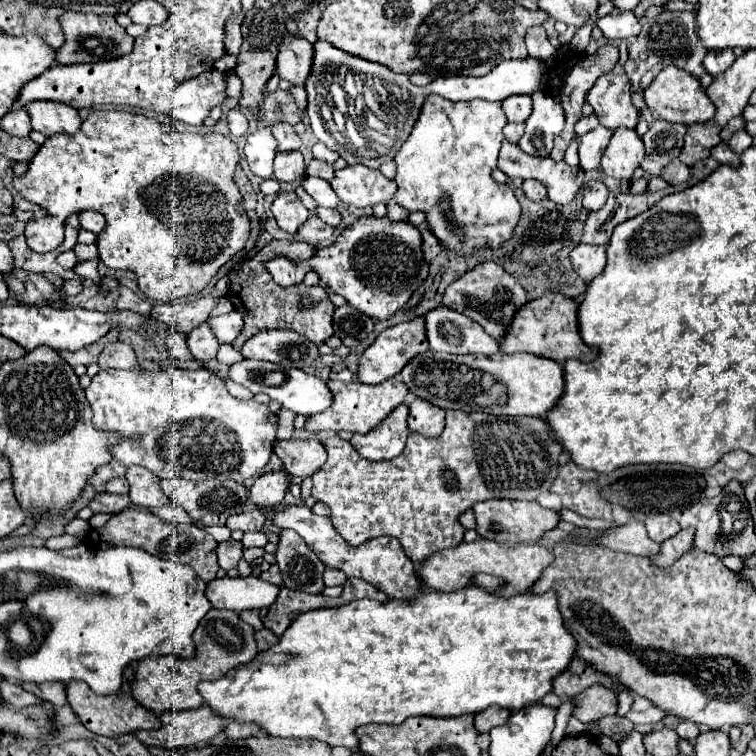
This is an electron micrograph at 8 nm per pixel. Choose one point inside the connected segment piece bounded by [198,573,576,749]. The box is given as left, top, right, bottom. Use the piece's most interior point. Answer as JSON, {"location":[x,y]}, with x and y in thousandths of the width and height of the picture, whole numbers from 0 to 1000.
{"location":[587,866]}

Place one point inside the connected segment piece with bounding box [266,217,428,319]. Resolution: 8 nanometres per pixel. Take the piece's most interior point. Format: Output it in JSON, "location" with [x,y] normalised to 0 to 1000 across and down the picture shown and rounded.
{"location":[497,349]}

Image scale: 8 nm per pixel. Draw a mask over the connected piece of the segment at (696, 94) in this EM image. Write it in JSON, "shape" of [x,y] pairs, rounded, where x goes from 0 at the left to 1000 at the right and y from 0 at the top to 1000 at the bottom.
{"shape":[[[881,89],[876,91],[865,107],[852,118],[852,134],[857,144],[868,149],[870,157],[886,160],[886,163],[902,163],[902,165],[918,165],[918,163],[934,163],[944,155],[944,139],[937,131],[937,126],[929,120],[921,102],[913,97],[897,91],[897,89]]]}

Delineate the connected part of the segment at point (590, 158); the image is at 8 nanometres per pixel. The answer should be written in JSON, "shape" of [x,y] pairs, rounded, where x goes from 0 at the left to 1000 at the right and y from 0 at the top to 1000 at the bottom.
{"shape":[[[791,165],[786,173],[767,181],[767,221],[772,226],[783,226],[794,221],[796,202],[804,194],[810,179],[812,179],[810,171]]]}

